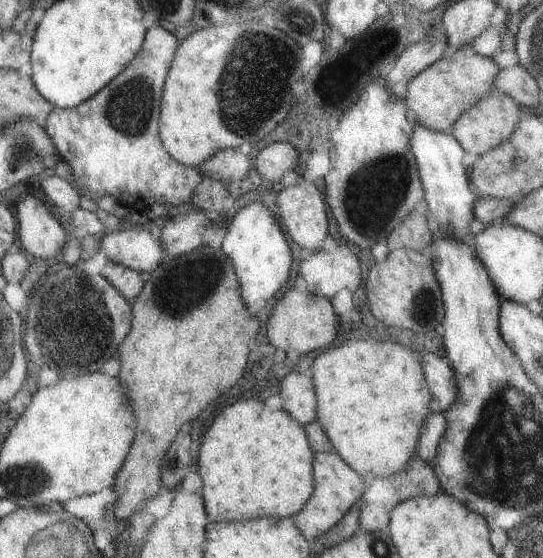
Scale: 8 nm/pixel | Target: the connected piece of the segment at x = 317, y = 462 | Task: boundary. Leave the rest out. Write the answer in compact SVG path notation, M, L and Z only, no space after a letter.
M314 419L303 426L305 436L315 456L312 462L313 490L302 509L294 514L294 525L307 539L318 539L326 533L354 505L360 501L366 487L363 477L350 469L333 451L331 441L325 436L320 424Z

